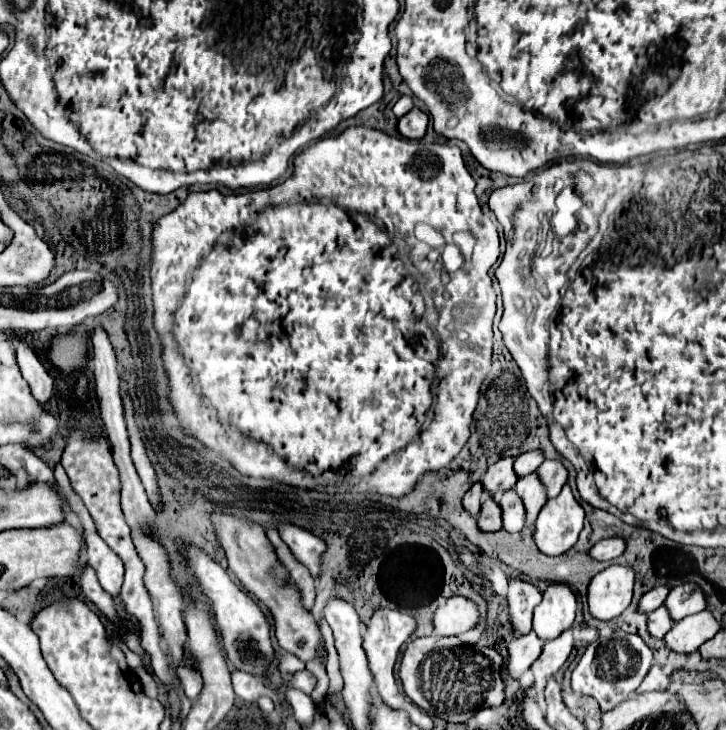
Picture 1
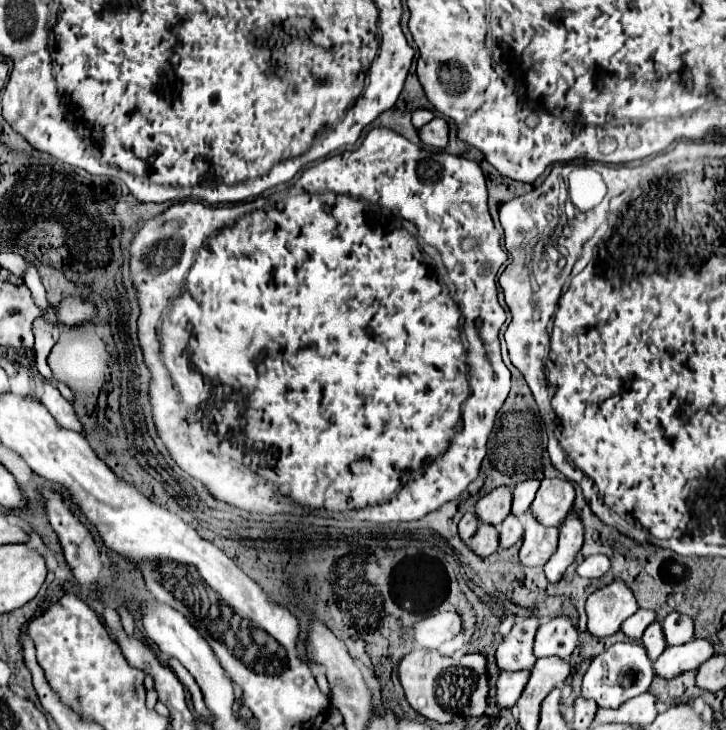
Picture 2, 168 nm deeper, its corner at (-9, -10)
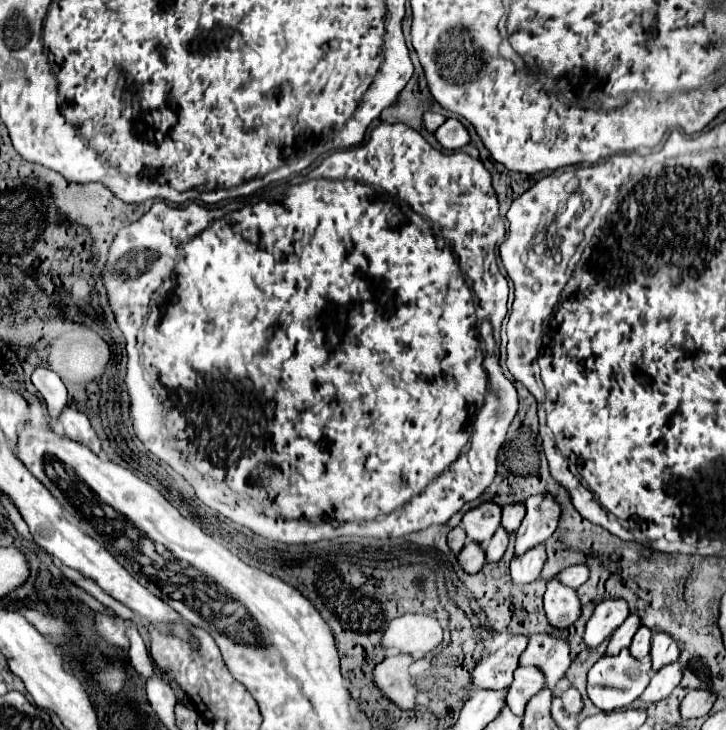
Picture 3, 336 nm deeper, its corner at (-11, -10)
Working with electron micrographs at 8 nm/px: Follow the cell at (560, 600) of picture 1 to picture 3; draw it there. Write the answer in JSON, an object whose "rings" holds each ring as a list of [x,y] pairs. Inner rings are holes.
{"rings":[[[535,633],[529,637],[529,645],[521,655],[521,665],[537,665],[545,673],[547,687],[551,689],[571,665],[569,641],[549,633]]]}

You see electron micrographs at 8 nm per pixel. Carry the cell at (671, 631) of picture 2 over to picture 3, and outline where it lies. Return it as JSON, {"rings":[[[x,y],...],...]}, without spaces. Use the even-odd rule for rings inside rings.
{"rings":[[[655,633],[653,635],[651,659],[653,659],[653,671],[679,659],[679,643],[675,643],[673,635],[667,635],[667,633]]]}

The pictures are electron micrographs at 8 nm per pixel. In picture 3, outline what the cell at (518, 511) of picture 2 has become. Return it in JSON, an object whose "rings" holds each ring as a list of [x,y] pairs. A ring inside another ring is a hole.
{"rings":[[[509,503],[503,507],[503,519],[501,519],[501,525],[513,533],[519,529],[521,521],[523,521],[523,515],[525,515],[525,503]]]}

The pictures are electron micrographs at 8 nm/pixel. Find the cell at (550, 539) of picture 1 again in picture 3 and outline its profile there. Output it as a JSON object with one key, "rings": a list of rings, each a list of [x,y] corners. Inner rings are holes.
{"rings":[[[549,579],[545,591],[545,613],[553,627],[565,629],[573,625],[581,613],[581,605],[575,589],[563,587],[559,579]]]}

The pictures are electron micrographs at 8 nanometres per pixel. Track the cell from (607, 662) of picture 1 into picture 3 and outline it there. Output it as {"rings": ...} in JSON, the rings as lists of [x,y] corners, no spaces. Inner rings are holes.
{"rings":[[[623,649],[619,655],[603,655],[591,669],[587,677],[587,695],[595,707],[609,713],[615,709],[629,707],[645,689],[651,679],[651,661],[631,657],[629,649]]]}

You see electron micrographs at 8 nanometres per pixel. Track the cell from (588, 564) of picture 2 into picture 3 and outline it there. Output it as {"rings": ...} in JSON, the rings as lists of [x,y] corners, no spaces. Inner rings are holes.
{"rings":[[[583,563],[571,565],[571,567],[567,567],[565,571],[561,571],[561,573],[557,575],[557,579],[559,579],[563,585],[567,585],[567,587],[577,589],[577,587],[581,587],[581,585],[589,579],[589,567],[583,565]]]}

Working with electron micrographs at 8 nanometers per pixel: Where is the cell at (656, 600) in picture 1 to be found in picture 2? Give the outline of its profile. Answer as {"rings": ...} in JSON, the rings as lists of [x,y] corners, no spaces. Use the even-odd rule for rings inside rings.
{"rings":[[[639,609],[635,615],[631,615],[629,619],[623,621],[621,631],[623,631],[629,639],[639,639],[639,637],[643,635],[643,631],[647,629],[647,625],[651,625],[655,619],[657,619],[657,617],[655,617],[653,611]]]}

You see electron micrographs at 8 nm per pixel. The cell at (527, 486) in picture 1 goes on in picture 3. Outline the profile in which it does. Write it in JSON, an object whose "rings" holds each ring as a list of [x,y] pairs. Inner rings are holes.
{"rings":[[[543,543],[539,547],[533,547],[531,551],[525,551],[523,555],[515,555],[511,561],[511,579],[517,585],[531,583],[539,577],[543,565],[547,561],[547,553]]]}

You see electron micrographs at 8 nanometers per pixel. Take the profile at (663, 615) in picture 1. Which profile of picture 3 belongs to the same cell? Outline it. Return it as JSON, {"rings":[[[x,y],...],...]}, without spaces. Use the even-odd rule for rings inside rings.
{"rings":[[[639,627],[639,631],[635,633],[635,637],[633,637],[633,643],[631,643],[631,655],[635,657],[635,659],[645,659],[645,657],[649,657],[649,653],[651,653],[651,629],[649,627]]]}

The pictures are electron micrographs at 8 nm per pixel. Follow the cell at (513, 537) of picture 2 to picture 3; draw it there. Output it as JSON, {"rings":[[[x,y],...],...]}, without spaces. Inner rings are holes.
{"rings":[[[499,527],[493,535],[493,539],[489,541],[489,547],[485,549],[487,561],[499,561],[505,553],[507,545],[509,545],[509,535],[507,535],[507,531],[503,531],[503,527]]]}

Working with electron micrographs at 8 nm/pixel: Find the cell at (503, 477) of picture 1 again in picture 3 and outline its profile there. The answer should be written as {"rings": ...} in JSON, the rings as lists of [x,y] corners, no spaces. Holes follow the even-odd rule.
{"rings":[[[485,501],[479,507],[469,509],[461,521],[463,529],[467,531],[467,539],[487,545],[493,533],[497,531],[497,527],[501,525],[499,515],[501,515],[501,507],[493,501]]]}

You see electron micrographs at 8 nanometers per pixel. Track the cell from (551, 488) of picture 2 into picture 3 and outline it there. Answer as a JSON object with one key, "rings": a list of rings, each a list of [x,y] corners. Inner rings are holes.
{"rings":[[[531,495],[527,499],[527,515],[517,529],[515,553],[521,555],[527,549],[543,543],[553,535],[559,525],[559,503],[555,503],[555,495]]]}

